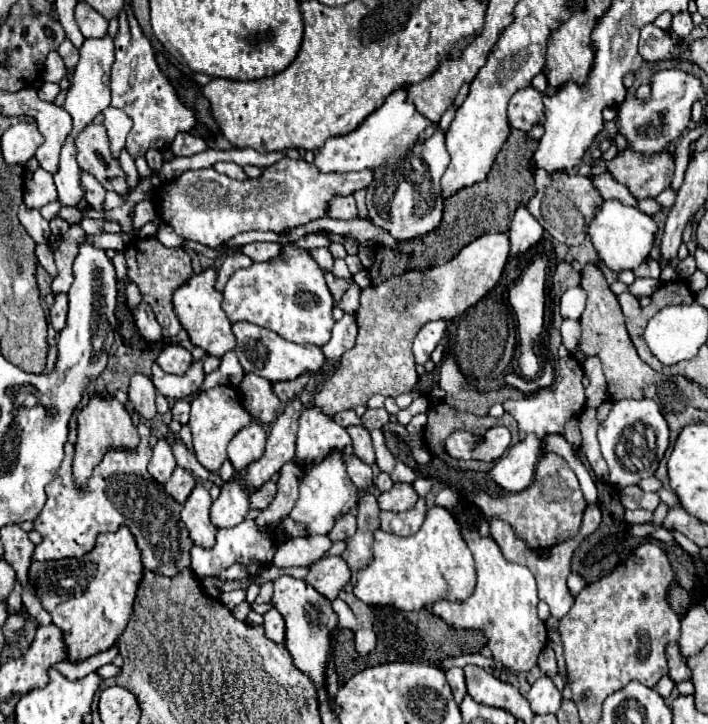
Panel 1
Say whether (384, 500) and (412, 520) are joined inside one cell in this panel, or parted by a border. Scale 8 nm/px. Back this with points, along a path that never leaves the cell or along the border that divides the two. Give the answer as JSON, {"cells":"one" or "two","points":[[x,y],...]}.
{"cells":"two","points":[[383,511],[405,512],[414,509],[414,506],[416,506],[416,504],[418,503],[419,497]]}

